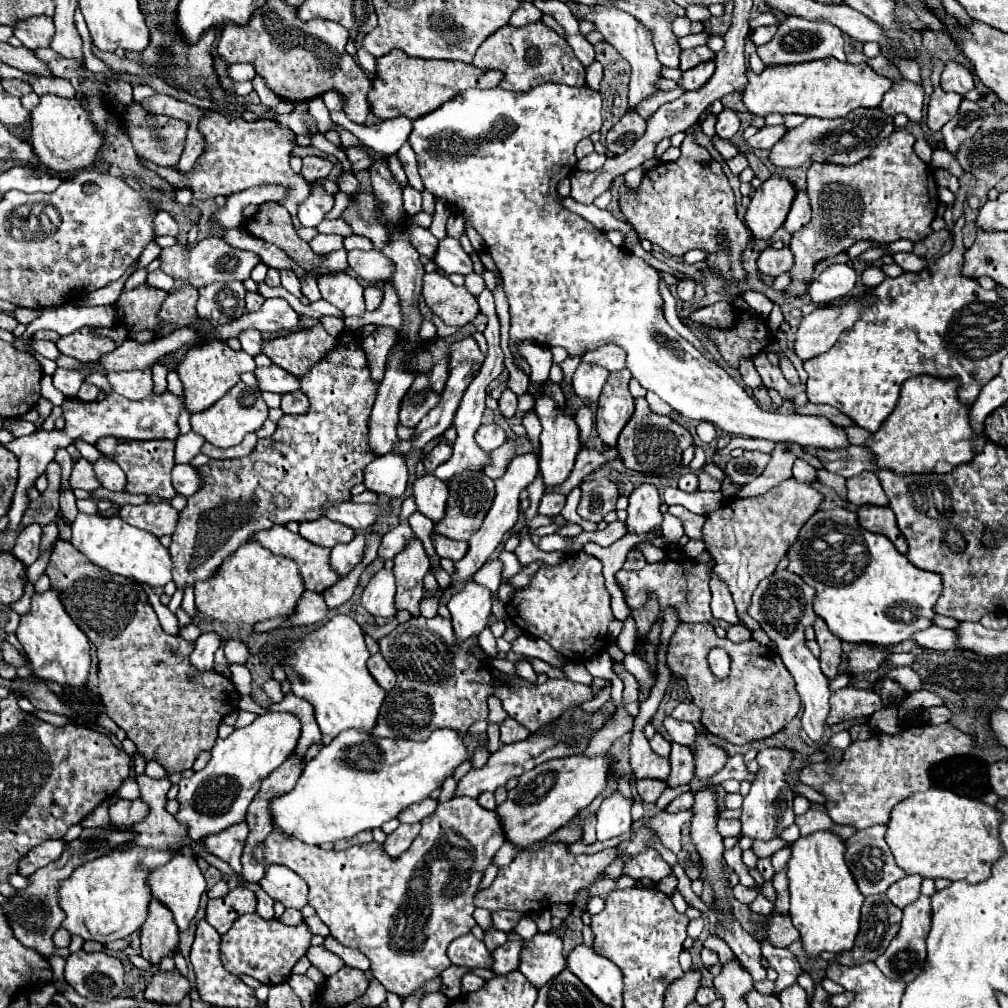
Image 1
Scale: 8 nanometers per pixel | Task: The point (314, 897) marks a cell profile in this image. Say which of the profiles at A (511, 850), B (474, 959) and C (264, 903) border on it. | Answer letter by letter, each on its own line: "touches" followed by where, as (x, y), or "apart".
A: touches (497, 851)
B: touches (452, 942)
C: apart

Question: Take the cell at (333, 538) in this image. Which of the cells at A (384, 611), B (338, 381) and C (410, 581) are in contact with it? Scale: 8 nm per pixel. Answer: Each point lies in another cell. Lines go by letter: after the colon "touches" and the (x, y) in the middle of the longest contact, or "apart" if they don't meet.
A: apart
B: touches (309, 520)
C: apart

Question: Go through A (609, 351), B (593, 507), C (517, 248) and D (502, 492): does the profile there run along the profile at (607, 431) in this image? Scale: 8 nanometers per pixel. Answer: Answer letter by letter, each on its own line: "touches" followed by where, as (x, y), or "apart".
A: touches (617, 370)
B: apart
C: touches (629, 372)
D: apart

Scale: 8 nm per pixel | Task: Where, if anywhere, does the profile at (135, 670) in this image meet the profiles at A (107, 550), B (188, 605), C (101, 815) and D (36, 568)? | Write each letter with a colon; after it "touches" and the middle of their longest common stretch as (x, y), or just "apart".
A: touches (101, 566)
B: apart
C: apart
D: touches (48, 561)

